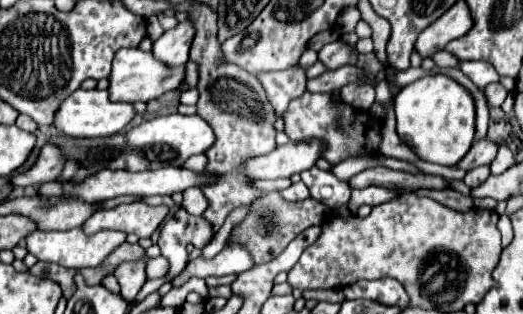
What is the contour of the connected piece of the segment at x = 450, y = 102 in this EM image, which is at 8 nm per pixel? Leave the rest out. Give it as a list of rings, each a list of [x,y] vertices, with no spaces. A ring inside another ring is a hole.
[[[437,73],[405,85],[395,95],[399,137],[423,159],[439,165],[455,165],[465,157],[475,135],[475,99],[449,75]]]

